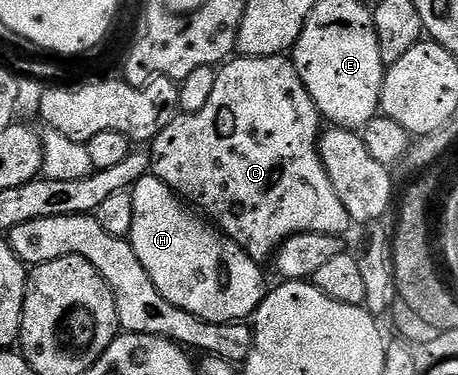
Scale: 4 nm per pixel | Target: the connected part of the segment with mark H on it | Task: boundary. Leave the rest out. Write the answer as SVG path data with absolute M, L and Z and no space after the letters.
M157 176L142 177L130 191L134 198L132 249L158 294L178 310L186 310L206 322L235 324L255 317L256 307L266 295L264 272L260 269L263 267L258 261L197 215Z

